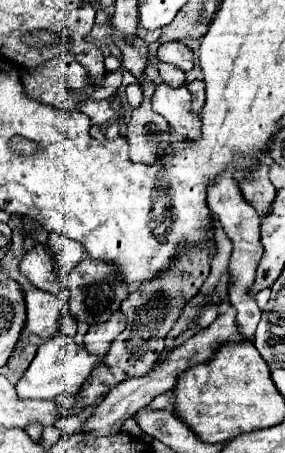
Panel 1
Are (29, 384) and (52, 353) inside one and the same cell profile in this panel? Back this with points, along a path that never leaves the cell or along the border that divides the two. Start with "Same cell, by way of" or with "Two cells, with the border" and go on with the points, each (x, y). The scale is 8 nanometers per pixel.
Same cell, by way of (46, 372)

